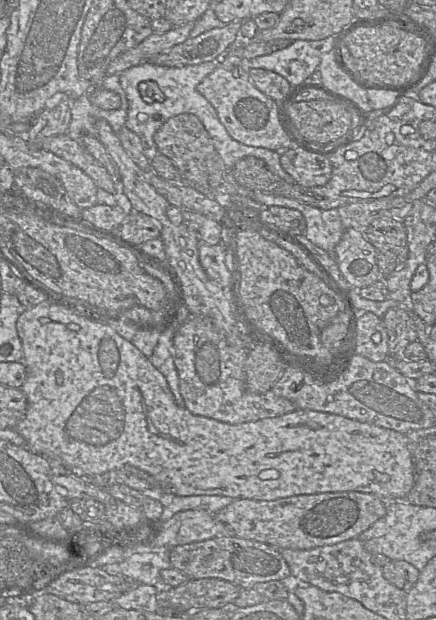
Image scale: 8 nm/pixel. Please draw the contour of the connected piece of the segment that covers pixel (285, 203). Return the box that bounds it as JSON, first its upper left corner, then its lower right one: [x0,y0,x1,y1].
[251,191,344,254]

